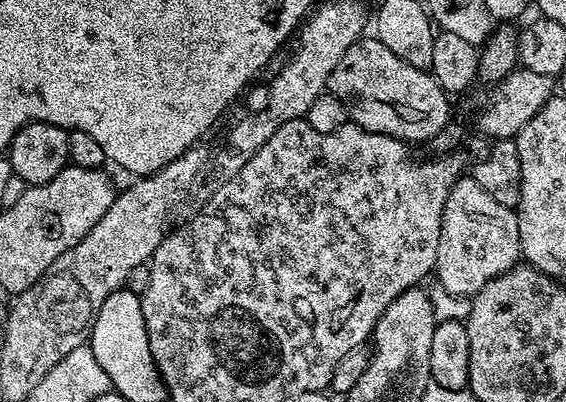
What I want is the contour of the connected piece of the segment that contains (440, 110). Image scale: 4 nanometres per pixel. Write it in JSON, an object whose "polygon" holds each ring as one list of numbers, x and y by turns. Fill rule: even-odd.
{"polygon":[[362,37,347,49,347,53,343,53,339,65,335,65,331,73,327,91,328,94,344,101,349,109,350,120,356,126,375,133,390,135,396,139,404,139,413,145,430,141,451,122,450,96,438,85,432,74,428,70,421,70,401,60,376,37]]}

